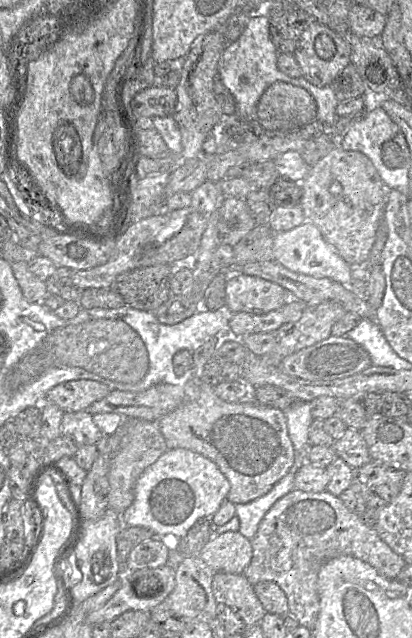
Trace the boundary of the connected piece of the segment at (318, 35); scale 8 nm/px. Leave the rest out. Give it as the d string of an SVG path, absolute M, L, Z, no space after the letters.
M318 21L311 22L304 29L293 55L302 76L316 86L331 85L337 75L351 63L351 48L344 37Z

